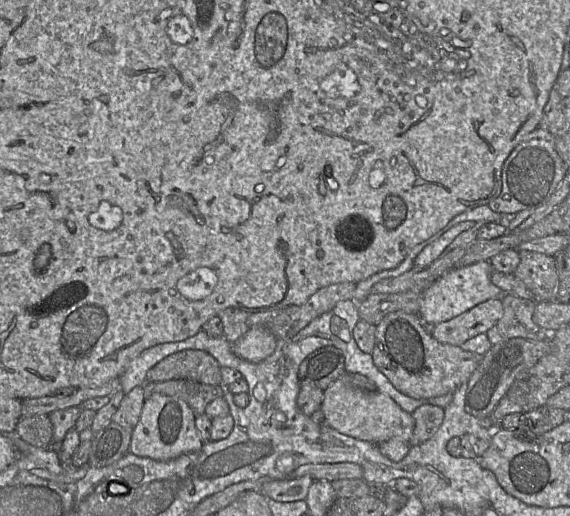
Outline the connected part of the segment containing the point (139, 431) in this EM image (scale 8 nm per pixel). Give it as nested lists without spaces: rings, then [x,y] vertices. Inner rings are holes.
[[[154,394],[145,400],[138,423],[133,429],[129,451],[140,457],[168,461],[186,453],[198,452],[203,441],[195,424],[196,415],[178,398]]]

